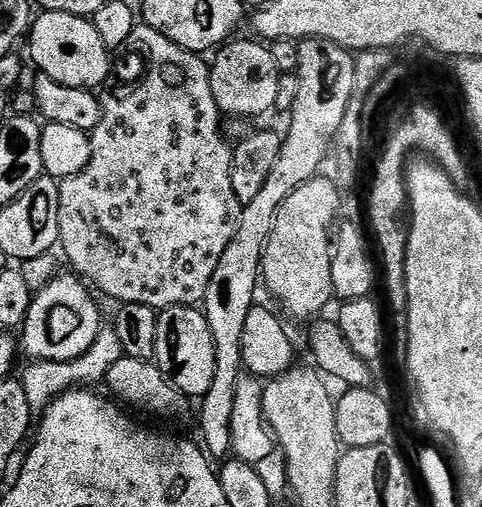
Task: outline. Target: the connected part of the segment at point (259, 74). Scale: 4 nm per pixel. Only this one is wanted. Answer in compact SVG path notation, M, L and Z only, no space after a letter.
M232 39L214 53L215 61L210 61L213 98L217 98L217 106L224 117L263 116L275 108L281 75L279 67L273 62L273 54L266 43L251 40Z

